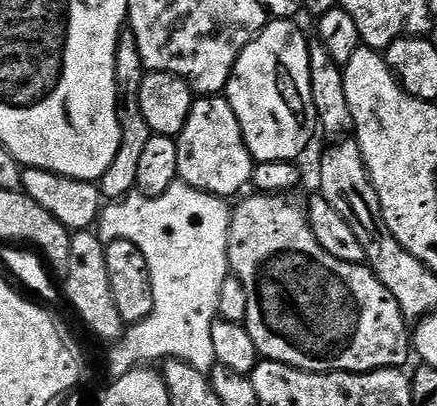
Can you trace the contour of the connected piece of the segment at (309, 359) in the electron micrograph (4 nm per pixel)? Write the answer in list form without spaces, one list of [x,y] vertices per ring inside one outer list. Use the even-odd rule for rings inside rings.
[[[252,194],[246,195],[238,208],[232,209],[229,217],[229,267],[232,275],[245,283],[247,290],[247,318],[245,329],[251,334],[251,342],[255,342],[258,353],[264,359],[274,360],[304,372],[374,372],[380,368],[401,368],[404,360],[411,356],[411,328],[405,315],[399,310],[399,302],[391,298],[391,290],[379,282],[379,278],[372,268],[365,264],[352,264],[339,262],[339,258],[331,258],[323,246],[315,238],[309,228],[309,218],[304,211],[301,212],[293,204],[284,204],[282,197],[277,194]]]

